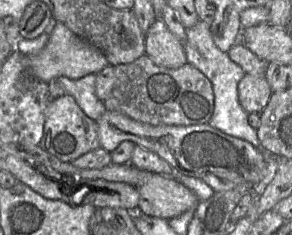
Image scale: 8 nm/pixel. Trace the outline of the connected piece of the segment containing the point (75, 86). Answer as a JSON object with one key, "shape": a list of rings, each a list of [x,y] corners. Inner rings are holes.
{"shape":[[[87,74],[78,79],[59,77],[57,81],[89,118],[97,121],[107,110],[95,92],[96,74]]]}

